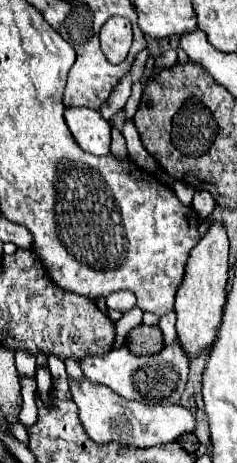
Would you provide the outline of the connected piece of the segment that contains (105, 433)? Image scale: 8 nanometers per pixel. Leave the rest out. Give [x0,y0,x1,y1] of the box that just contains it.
[68,377,196,447]

